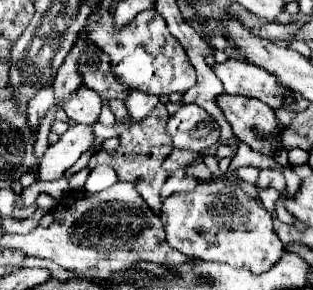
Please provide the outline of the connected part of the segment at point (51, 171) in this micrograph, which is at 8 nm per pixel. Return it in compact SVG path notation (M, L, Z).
M72 125L56 145L50 145L38 165L38 181L56 181L64 177L66 169L70 169L80 153L84 153L94 141L92 127Z

